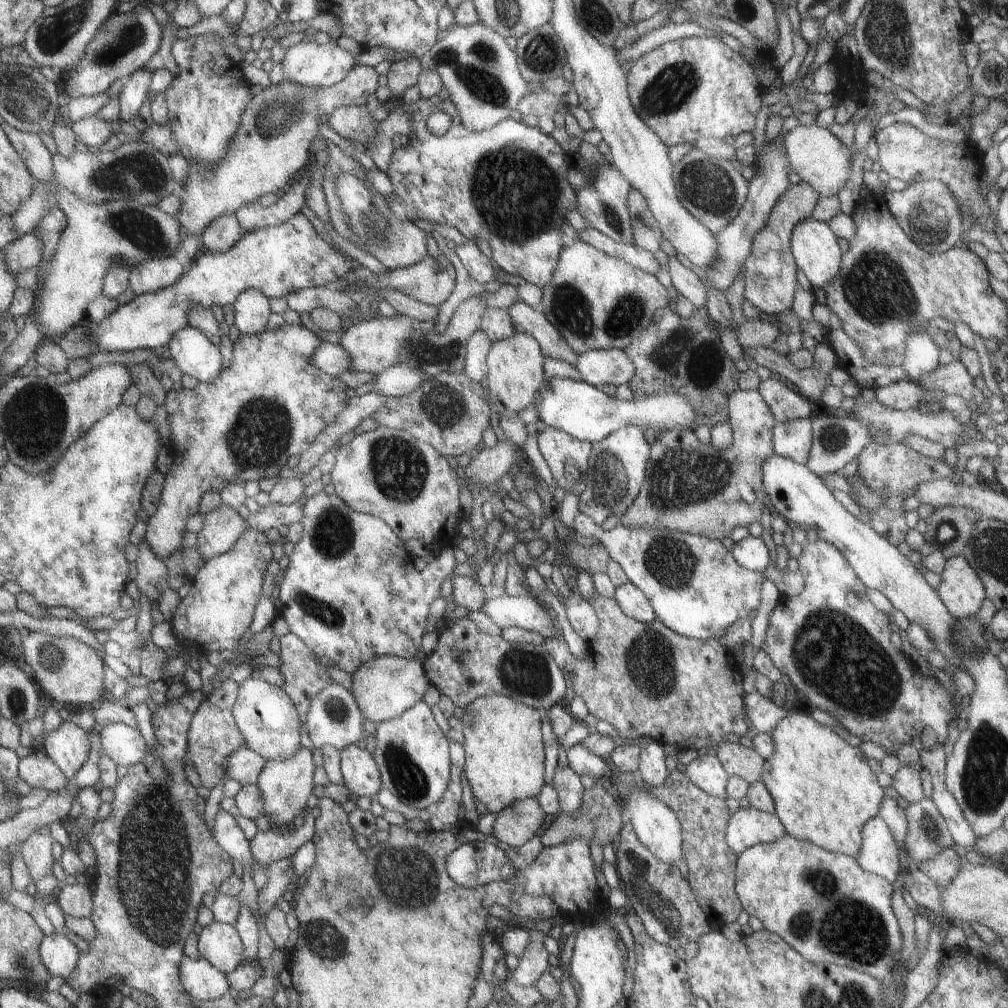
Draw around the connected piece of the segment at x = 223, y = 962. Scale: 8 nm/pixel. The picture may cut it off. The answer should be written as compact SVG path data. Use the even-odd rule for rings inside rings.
M215 920L199 934L198 947L203 958L227 975L241 966L246 952L238 928Z

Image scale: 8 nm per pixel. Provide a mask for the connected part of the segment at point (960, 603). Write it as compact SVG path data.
M961 555L949 557L940 574L936 593L955 619L975 616L986 598L983 583Z

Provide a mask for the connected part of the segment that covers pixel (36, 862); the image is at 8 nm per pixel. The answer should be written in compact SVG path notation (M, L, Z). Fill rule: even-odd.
M43 826L28 831L25 841L20 845L21 856L25 859L34 882L53 872L53 842L49 827Z

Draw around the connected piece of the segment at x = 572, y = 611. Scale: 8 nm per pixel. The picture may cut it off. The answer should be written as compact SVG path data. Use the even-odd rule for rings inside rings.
M570 592L569 598L567 600L562 599L561 603L565 607L565 618L567 618L567 622L575 634L578 634L579 638L585 641L592 639L598 631L600 622L587 600L581 600L579 596Z

